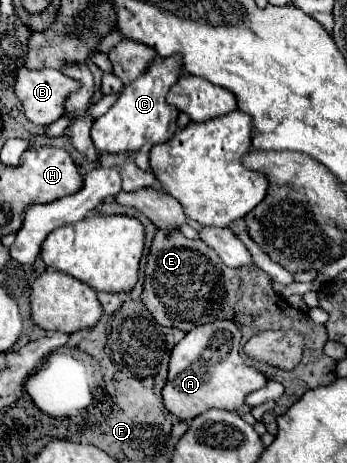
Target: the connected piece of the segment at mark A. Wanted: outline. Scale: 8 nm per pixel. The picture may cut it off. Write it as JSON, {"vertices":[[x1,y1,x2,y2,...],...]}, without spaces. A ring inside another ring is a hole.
{"vertices":[[220,319,214,323,200,325,186,333,186,337,174,347,170,357,168,381,162,391,164,405,178,419,190,421,208,409,236,411,244,405,244,397,266,385,268,377,250,367,240,357,240,327,232,319]]}

